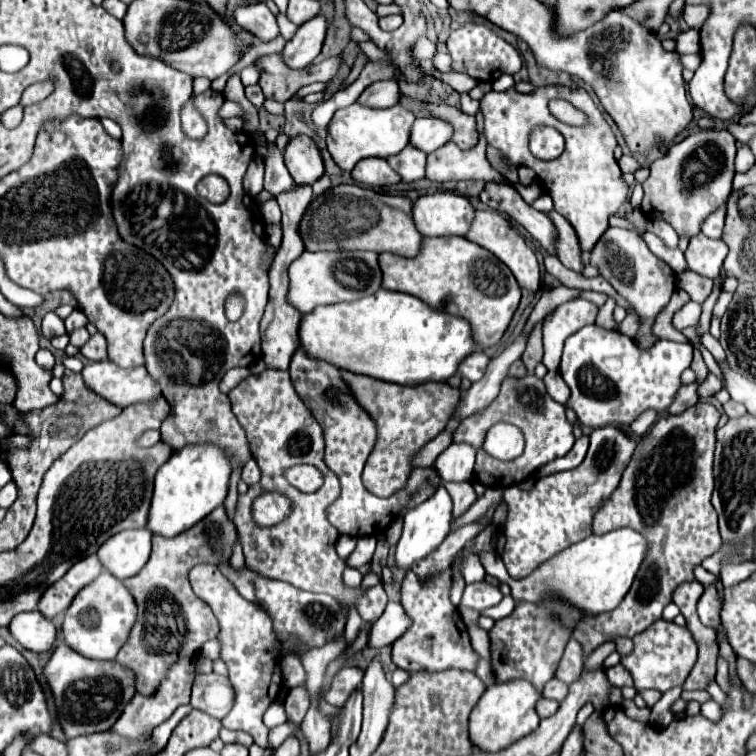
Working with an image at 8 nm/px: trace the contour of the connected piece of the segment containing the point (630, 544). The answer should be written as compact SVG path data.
M623 527L603 535L591 535L585 541L571 545L569 549L565 549L565 553L553 557L553 561L545 561L545 565L537 569L537 573L531 573L521 581L511 579L503 561L495 552L482 552L479 558L486 574L495 576L511 587L511 597L515 599L515 603L541 603L545 601L545 597L549 597L549 589L557 589L557 593L565 593L565 597L569 597L573 605L581 605L585 613L597 615L603 611L613 611L623 601L641 563L647 557L647 551L647 539L631 527Z

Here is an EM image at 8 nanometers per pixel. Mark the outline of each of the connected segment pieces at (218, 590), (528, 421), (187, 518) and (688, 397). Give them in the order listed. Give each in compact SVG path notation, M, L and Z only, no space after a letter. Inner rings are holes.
M197 565L189 573L193 591L203 599L219 619L219 641L221 641L221 659L229 667L229 681L235 689L233 709L223 717L223 725L235 731L247 731L259 747L267 747L269 729L263 725L261 717L269 705L275 701L283 683L281 667L271 653L271 643L275 641L271 621L267 613L249 601L245 601L235 585L215 567L215 565Z
M525 375L523 379L507 377L503 381L501 393L493 401L491 409L485 409L485 413L477 415L477 417L469 417L469 421L465 421L465 425L461 425L461 429L457 429L457 433L453 433L453 441L455 443L469 443L477 449L475 481L479 481L485 487L505 489L505 487L519 485L521 481L525 481L541 465L545 465L557 457L567 455L575 443L575 437L573 437L573 425L565 417L565 407L547 395L541 379L537 379L535 375ZM501 421L511 423L515 427L521 427L521 433L525 437L525 451L523 451L523 455L519 455L513 461L499 461L483 449L483 441L485 441L487 431L495 423L501 423Z
M213 443L201 445L185 445L175 451L171 459L159 467L155 475L155 495L151 501L149 523L147 527L163 537L175 537L177 533L189 529L205 515L209 515L215 507L219 507L229 491L231 463L229 455L223 447Z
M697 381L691 383L691 385L683 385L683 387L679 389L679 393L677 393L677 401L673 401L673 405L669 407L669 413L671 413L671 415L677 415L677 413L683 413L687 407L695 405L695 403L699 401L699 397L697 397L697 387L699 387Z

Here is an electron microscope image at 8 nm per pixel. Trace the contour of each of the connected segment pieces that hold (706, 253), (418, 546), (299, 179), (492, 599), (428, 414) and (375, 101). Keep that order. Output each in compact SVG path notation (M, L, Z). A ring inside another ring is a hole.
M703 233L691 237L689 247L685 251L687 267L703 277L715 279L719 277L721 265L727 257L727 245L721 239L709 239Z
M439 485L437 493L431 497L431 501L425 501L425 505L419 505L419 509L413 509L413 513L407 513L403 517L403 535L397 543L397 551L395 551L395 565L399 571L407 573L413 569L413 563L425 559L427 555L431 555L441 543L443 539L449 535L451 531L451 497L445 489L445 485Z
M299 135L287 143L285 165L297 185L313 185L325 173L317 145L311 137Z
M481 581L481 583L471 583L465 587L465 593L463 593L459 607L471 607L471 609L481 613L487 607L497 605L501 599L503 599L503 595L497 587Z
M345 369L339 371L351 395L377 425L377 443L365 463L363 485L377 497L389 497L405 485L413 469L411 455L437 437L441 429L445 429L445 421L449 421L449 413L453 413L457 407L457 397L461 397L461 393L447 383L421 383L417 387L403 387Z
M385 79L385 81L377 81L373 85L369 85L357 103L365 105L365 107L373 107L373 109L385 109L389 105L395 105L401 97L399 85L395 79Z

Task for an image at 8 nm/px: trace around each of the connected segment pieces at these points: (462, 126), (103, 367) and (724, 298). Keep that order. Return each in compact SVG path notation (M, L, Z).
M427 103L427 105L435 117L441 117L455 127L453 143L457 143L461 149L471 149L473 145L477 145L479 131L477 131L475 117L469 117L463 111L449 105L435 105L435 103Z
M107 359L85 365L81 375L89 389L117 407L129 407L161 395L161 389L157 389L157 383L151 381L145 367L123 369Z
M723 291L719 296L717 303L713 309L713 314L719 318L722 318L729 307L729 303L733 297L732 292Z

